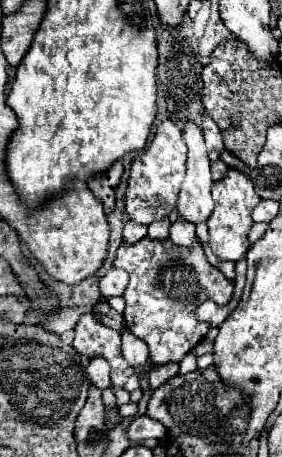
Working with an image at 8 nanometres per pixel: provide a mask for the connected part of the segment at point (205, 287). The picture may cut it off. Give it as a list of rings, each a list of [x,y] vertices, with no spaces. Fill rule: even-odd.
[[[142,238],[134,246],[122,244],[118,248],[118,252],[116,252],[114,268],[122,268],[122,270],[126,270],[130,274],[130,282],[126,286],[126,292],[124,292],[124,300],[126,300],[126,306],[128,306],[128,312],[124,310],[126,328],[134,336],[138,336],[140,340],[144,340],[148,344],[150,358],[156,364],[180,362],[198,342],[202,342],[204,336],[210,330],[210,324],[200,322],[196,318],[196,308],[206,300],[214,300],[218,306],[224,306],[224,304],[230,302],[232,290],[234,290],[232,282],[218,268],[214,268],[206,260],[200,242],[196,242],[194,248],[176,248],[170,240],[154,242],[154,240],[148,240],[148,238]]]

